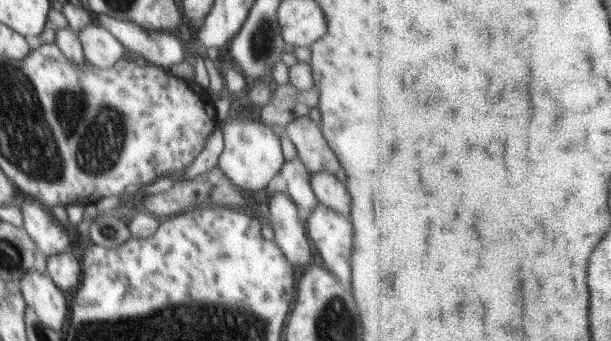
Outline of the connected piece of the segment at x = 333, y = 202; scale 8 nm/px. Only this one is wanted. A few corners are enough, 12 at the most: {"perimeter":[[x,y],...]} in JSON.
{"perimeter":[[312,173],[316,199],[336,213],[350,213],[352,201],[341,175]]}

